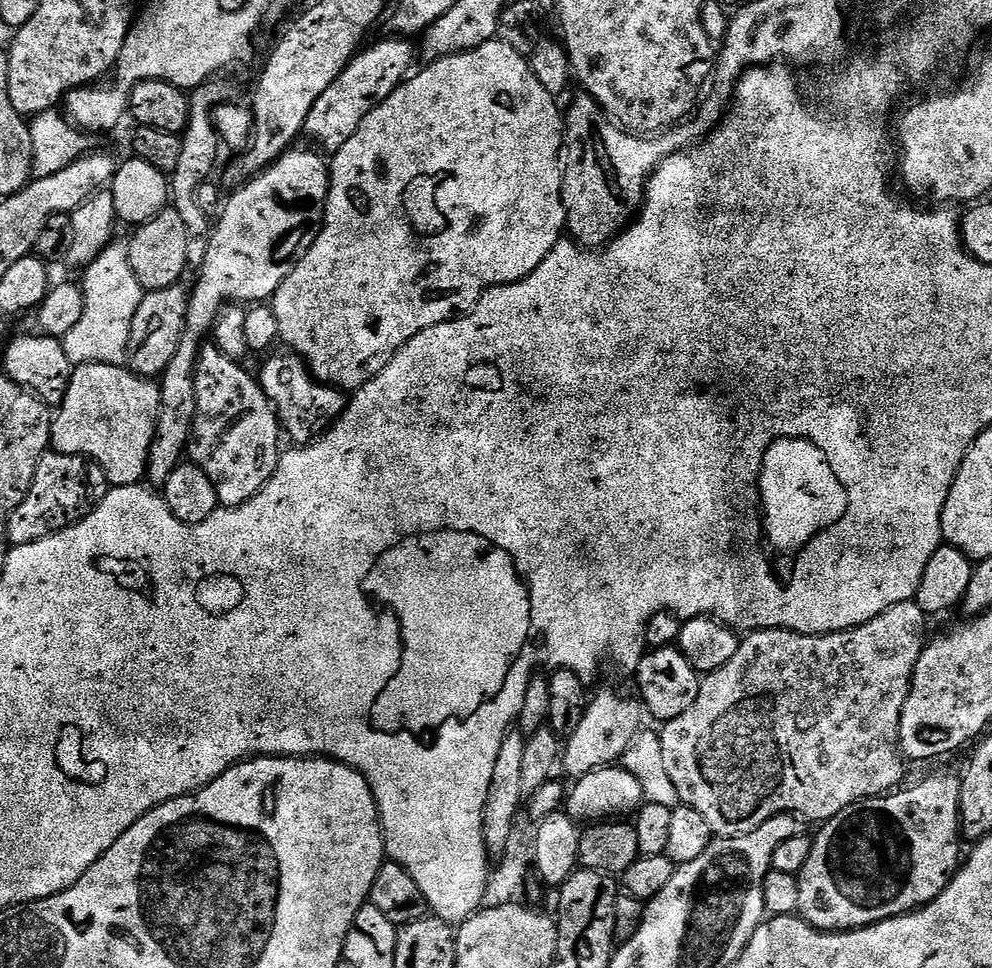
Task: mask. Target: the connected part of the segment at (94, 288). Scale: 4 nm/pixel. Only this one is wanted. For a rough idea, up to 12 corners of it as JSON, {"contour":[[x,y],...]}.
{"contour":[[120,238],[83,269],[73,366],[123,365],[146,291]]}

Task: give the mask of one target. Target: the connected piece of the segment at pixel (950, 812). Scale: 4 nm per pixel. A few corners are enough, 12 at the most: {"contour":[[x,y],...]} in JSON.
{"contour":[[960,781],[856,800],[819,825],[800,919],[852,932],[942,894]]}

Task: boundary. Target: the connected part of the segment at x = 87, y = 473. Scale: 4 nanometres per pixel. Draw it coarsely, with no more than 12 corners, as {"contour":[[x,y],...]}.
{"contour":[[44,453],[9,545],[71,528],[108,493],[86,456]]}

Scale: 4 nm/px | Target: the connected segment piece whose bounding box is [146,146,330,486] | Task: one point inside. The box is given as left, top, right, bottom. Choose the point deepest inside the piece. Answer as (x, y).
(257, 241)

